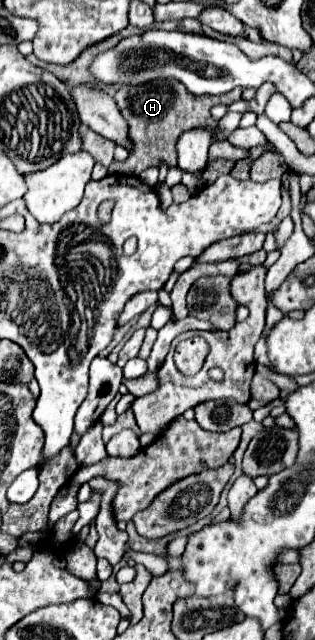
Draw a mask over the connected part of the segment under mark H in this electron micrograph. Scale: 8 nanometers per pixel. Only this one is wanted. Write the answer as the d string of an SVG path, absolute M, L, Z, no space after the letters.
M158 78L138 86L122 86L116 92L116 104L130 126L130 140L134 140L134 152L130 152L128 160L112 162L108 172L110 174L134 174L138 176L142 170L150 166L160 166L162 162L168 168L176 166L176 142L180 134L194 128L212 128L217 130L218 122L212 118L210 108L216 104L230 104L240 100L242 90L234 90L222 96L194 96L186 90L184 84L172 78Z

